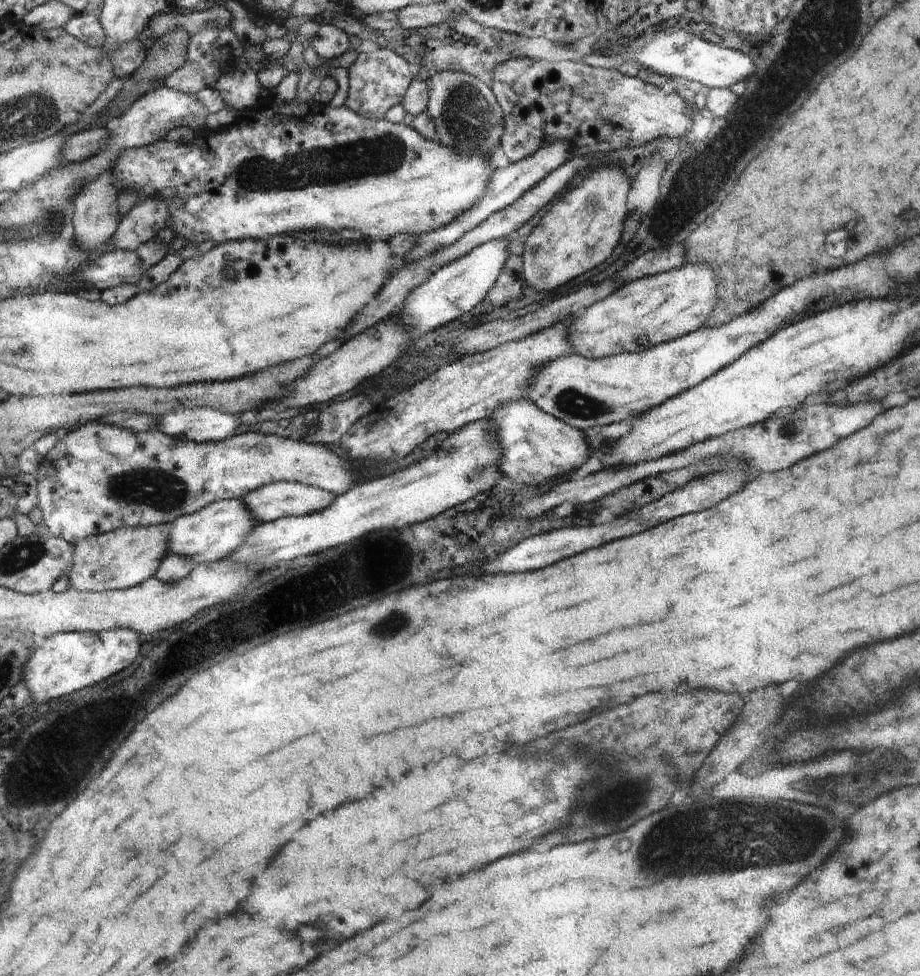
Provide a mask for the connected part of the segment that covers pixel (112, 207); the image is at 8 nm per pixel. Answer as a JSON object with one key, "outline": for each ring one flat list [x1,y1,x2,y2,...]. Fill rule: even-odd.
{"outline":[[112,170,106,171,100,178,88,183,82,188,82,192,76,196,73,216,74,236,85,249,90,249,92,252,96,252,98,249,106,250,107,242,114,238,118,232,123,221,123,217,120,215,120,204,118,204,119,195,117,176]]}

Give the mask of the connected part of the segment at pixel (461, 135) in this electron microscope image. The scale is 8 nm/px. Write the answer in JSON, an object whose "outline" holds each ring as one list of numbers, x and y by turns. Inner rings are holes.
{"outline":[[438,71,431,74,431,76,425,80,426,86,429,88,429,99,427,102,427,113,434,121,435,129,438,135,438,142,453,148,459,155,462,156,482,156,482,158,489,158,489,162,493,156,494,148,498,146,498,140,500,140,500,134,502,134,502,112,500,112,500,106,492,94,492,90,476,80,474,76,468,73,462,73,460,71]]}

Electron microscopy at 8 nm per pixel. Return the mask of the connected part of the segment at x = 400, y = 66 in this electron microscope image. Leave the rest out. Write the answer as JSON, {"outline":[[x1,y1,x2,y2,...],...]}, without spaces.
{"outline":[[380,46,369,53,358,53,356,61,348,69,349,90,345,104,350,110,369,119,384,119,387,110,400,105,407,88,414,78,406,62,399,54]]}

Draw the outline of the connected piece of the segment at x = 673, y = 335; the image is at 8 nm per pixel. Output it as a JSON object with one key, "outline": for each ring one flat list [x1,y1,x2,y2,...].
{"outline":[[686,263,680,268,672,269,663,273,658,273,652,276,645,276,632,282,622,284,622,286,616,290,610,296,607,296,601,301,594,303,591,307,588,307,583,312,578,312,572,317,572,322,569,324,569,341,573,344,574,350,579,355,585,356,590,359,601,359,618,353,639,353,649,349,651,346,656,347,657,344,667,343,680,339,684,335,688,335,697,331,698,329,706,326,706,322,709,319,710,313,714,310,717,304,717,282,716,276,714,276,714,270,708,266,708,264,690,264]]}

